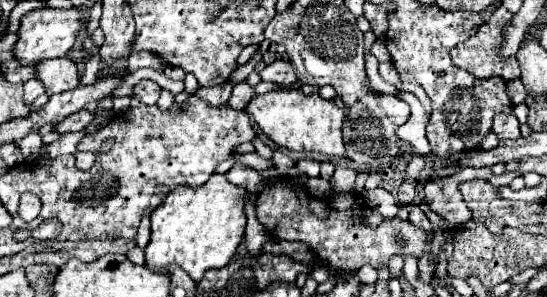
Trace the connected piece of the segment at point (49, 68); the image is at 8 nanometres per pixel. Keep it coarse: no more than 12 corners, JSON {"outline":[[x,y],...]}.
{"outline":[[65,57],[35,65],[47,95],[79,85],[77,65]]}

